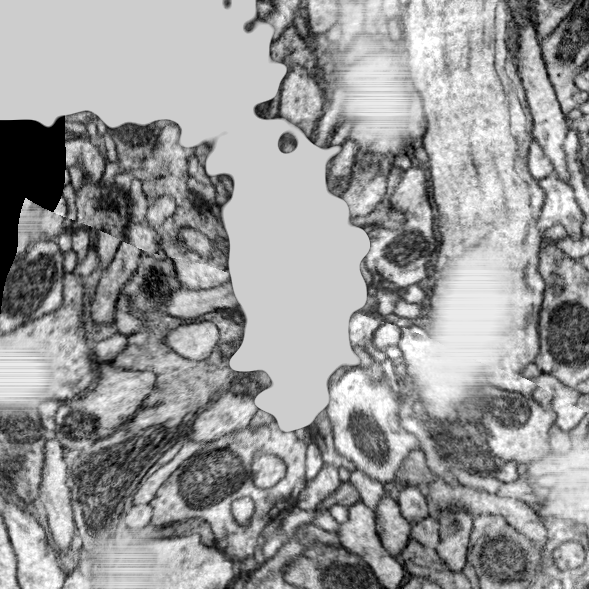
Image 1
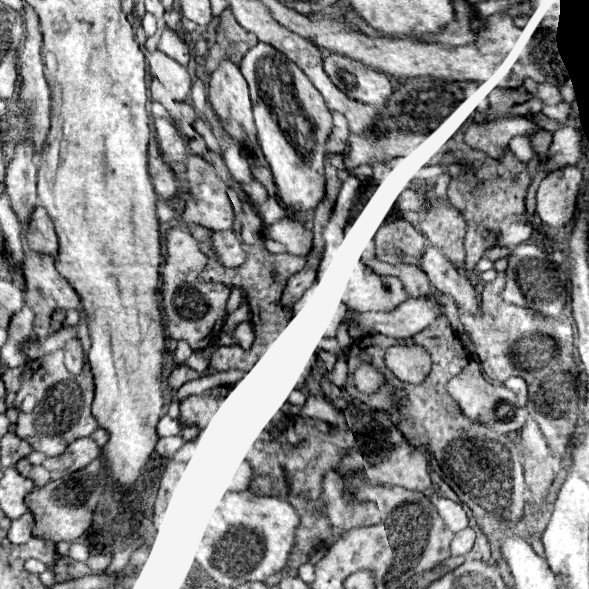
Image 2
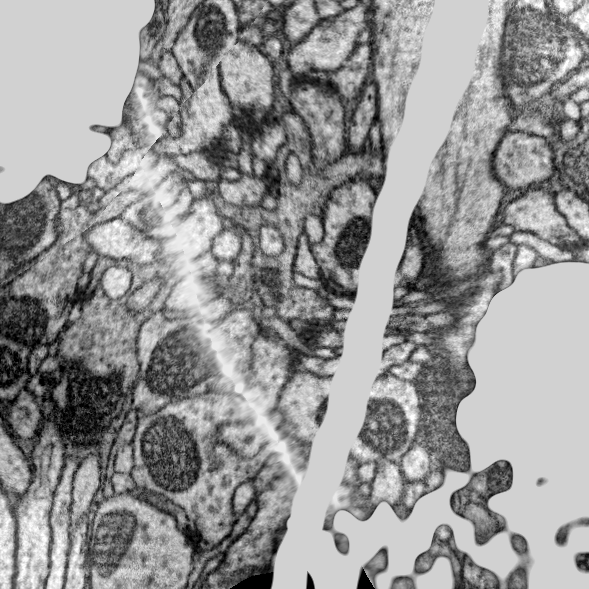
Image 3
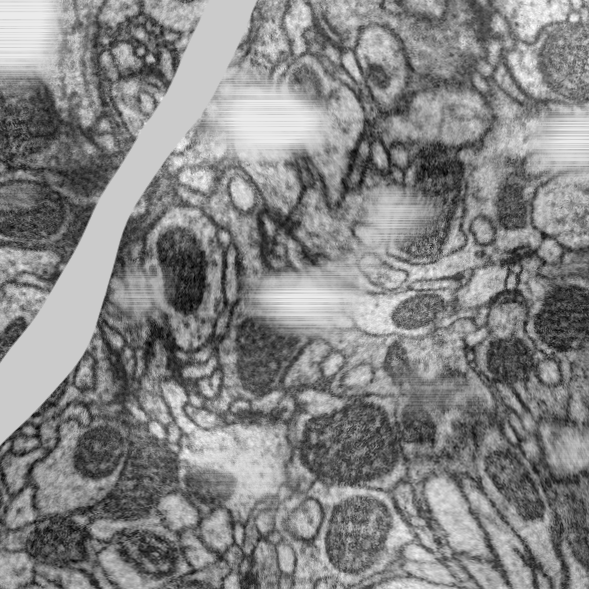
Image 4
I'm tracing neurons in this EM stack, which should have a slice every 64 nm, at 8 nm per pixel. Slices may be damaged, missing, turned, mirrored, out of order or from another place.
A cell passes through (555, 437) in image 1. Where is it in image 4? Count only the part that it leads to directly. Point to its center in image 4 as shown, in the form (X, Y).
(20, 513)

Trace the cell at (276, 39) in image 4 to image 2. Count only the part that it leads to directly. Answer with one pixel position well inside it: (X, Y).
(232, 40)

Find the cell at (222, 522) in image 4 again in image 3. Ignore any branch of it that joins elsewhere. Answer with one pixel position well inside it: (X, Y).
(387, 486)

